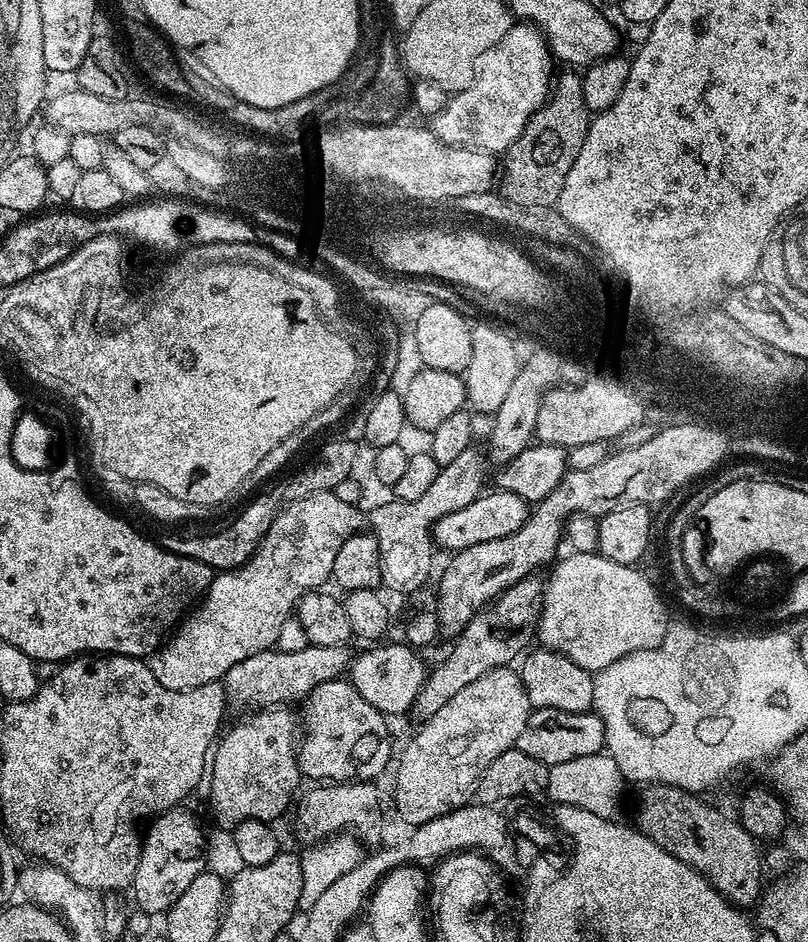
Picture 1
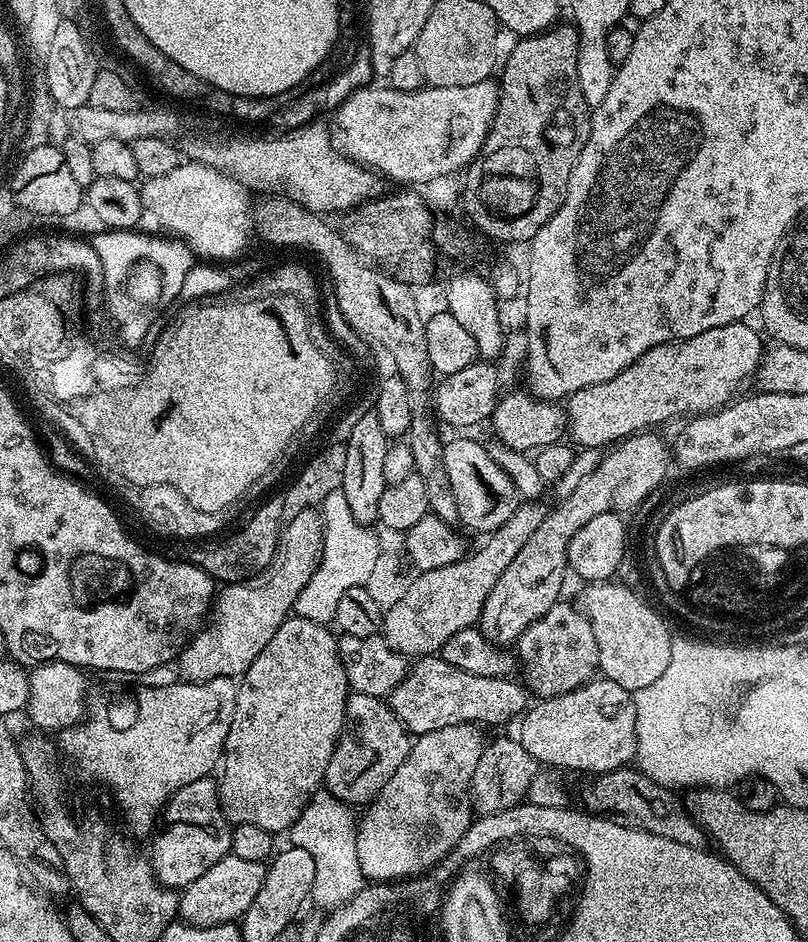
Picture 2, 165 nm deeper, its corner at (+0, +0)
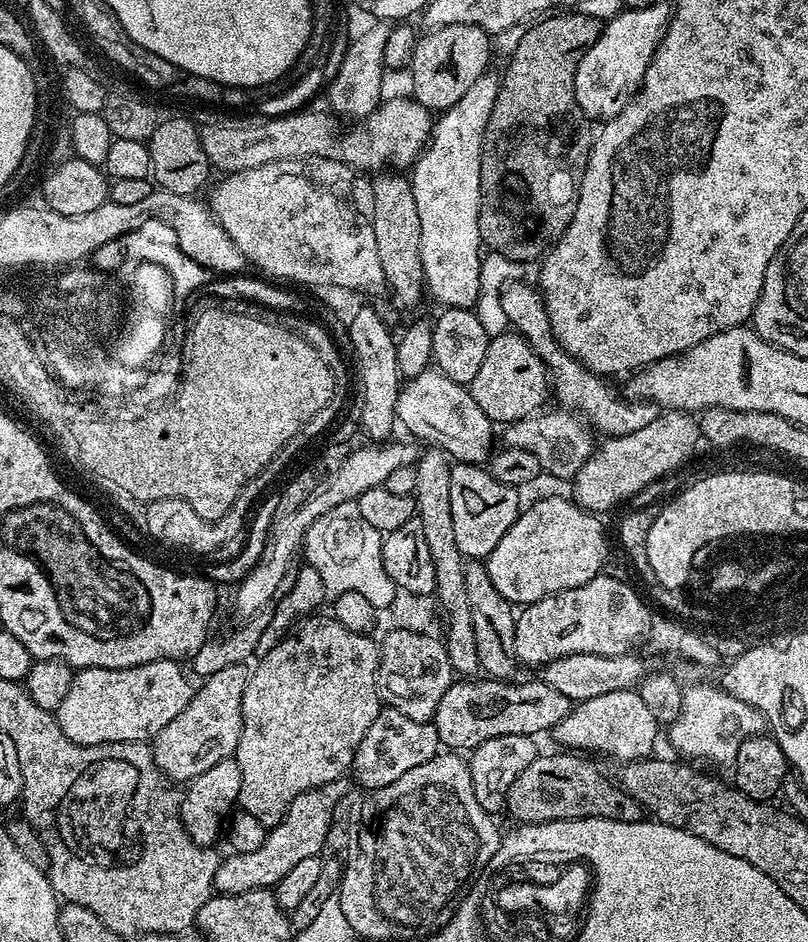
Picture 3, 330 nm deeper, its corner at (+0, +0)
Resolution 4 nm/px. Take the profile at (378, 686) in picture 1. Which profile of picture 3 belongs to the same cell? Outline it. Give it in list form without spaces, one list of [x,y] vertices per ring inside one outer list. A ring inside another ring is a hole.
[[[460,678],[452,683],[446,694],[442,694],[442,702],[438,702],[438,710],[434,717],[441,745],[448,750],[471,750],[490,738],[502,738],[502,734],[522,734],[536,738],[539,737],[539,732],[551,733],[556,724],[566,718],[566,714],[570,714],[574,707],[574,701],[566,698],[566,694],[546,686],[543,678],[516,683],[491,678]]]

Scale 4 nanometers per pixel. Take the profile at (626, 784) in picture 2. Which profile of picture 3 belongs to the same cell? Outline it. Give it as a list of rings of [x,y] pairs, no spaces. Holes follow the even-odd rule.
[[[568,750],[557,751],[557,756],[544,756],[544,754],[537,755],[534,762],[530,762],[530,766],[526,766],[526,770],[522,770],[522,774],[518,774],[517,780],[514,781],[514,786],[510,786],[510,794],[506,798],[504,803],[507,815],[513,816],[513,821],[521,824],[537,824],[538,822],[550,822],[551,820],[577,820],[578,818],[610,818],[611,820],[638,820],[641,819],[642,809],[623,788],[620,787],[619,783],[615,779],[612,780],[599,768],[596,764],[591,764],[589,757],[584,754],[573,754]]]

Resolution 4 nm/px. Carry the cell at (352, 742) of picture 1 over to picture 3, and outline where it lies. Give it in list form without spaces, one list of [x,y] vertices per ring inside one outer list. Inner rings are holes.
[[[384,706],[381,707],[378,718],[370,722],[370,730],[366,730],[366,738],[362,738],[358,746],[352,768],[357,778],[365,784],[365,789],[375,790],[390,786],[390,782],[398,782],[406,770],[414,770],[414,766],[430,762],[430,758],[437,756],[441,748],[435,723],[419,724],[414,722],[414,718],[406,718],[402,710]]]

